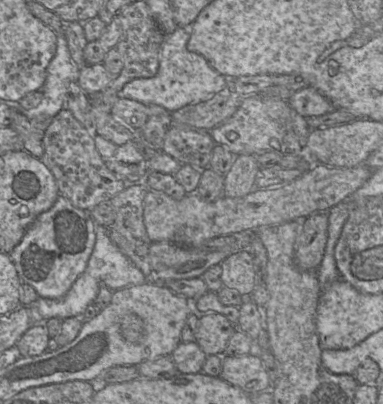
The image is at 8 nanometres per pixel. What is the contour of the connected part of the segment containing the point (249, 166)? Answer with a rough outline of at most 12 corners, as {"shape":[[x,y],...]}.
{"shape":[[237,155],[224,175],[223,196],[257,189],[256,155]]}

